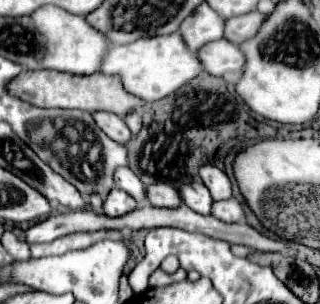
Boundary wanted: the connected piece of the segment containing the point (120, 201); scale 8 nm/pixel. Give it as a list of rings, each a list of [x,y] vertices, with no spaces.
[[[114,188],[114,192],[110,192],[106,196],[104,206],[102,206],[102,212],[106,216],[110,216],[110,218],[118,218],[118,216],[124,216],[124,214],[136,210],[136,208],[138,208],[138,202],[130,194],[126,194],[120,188]]]

